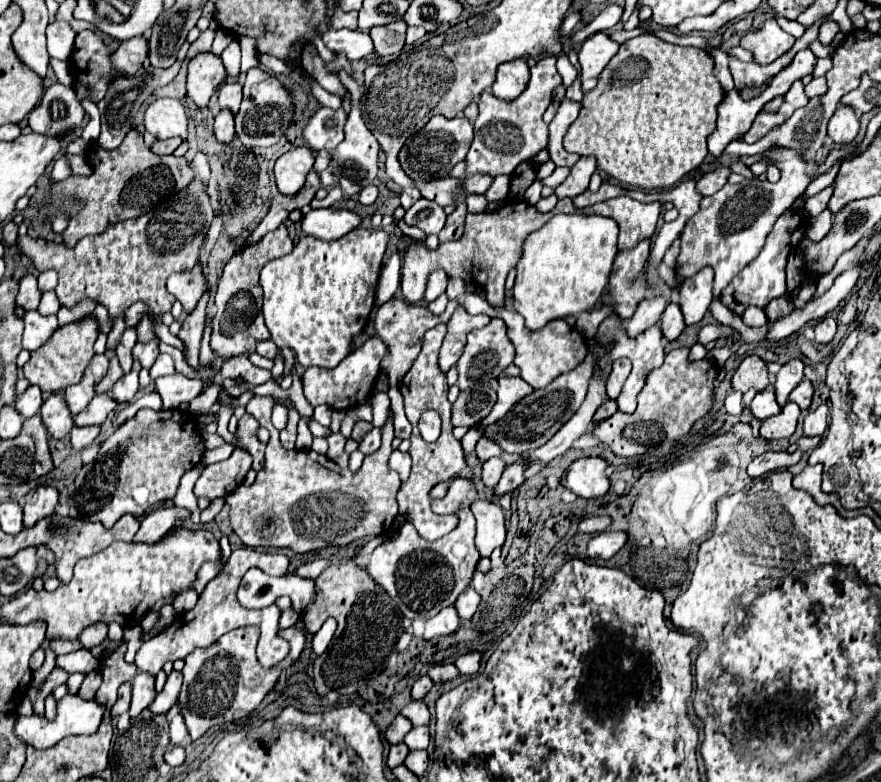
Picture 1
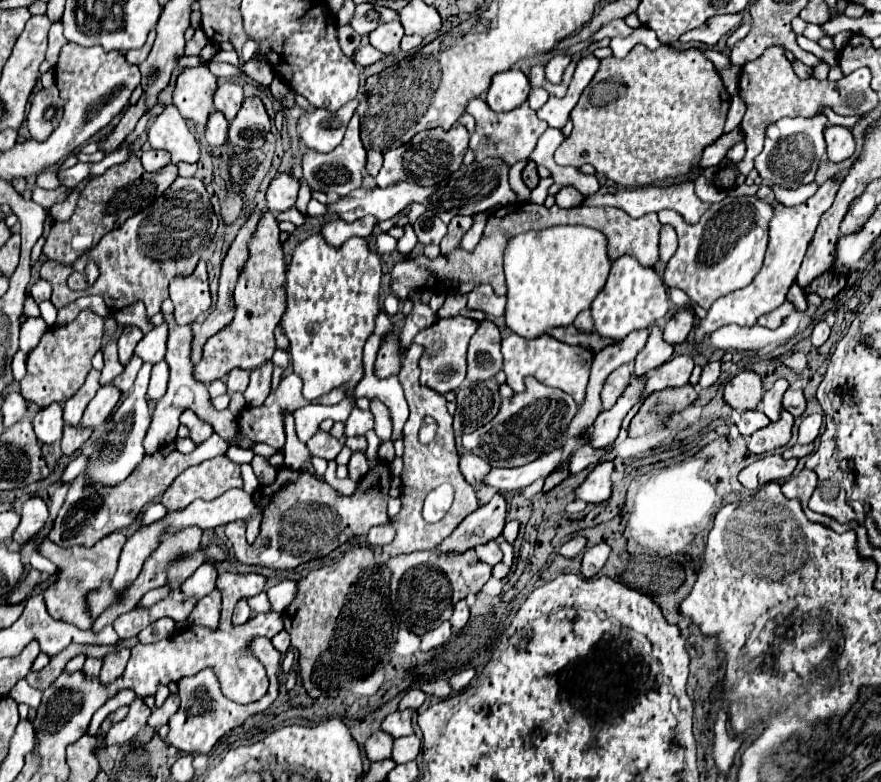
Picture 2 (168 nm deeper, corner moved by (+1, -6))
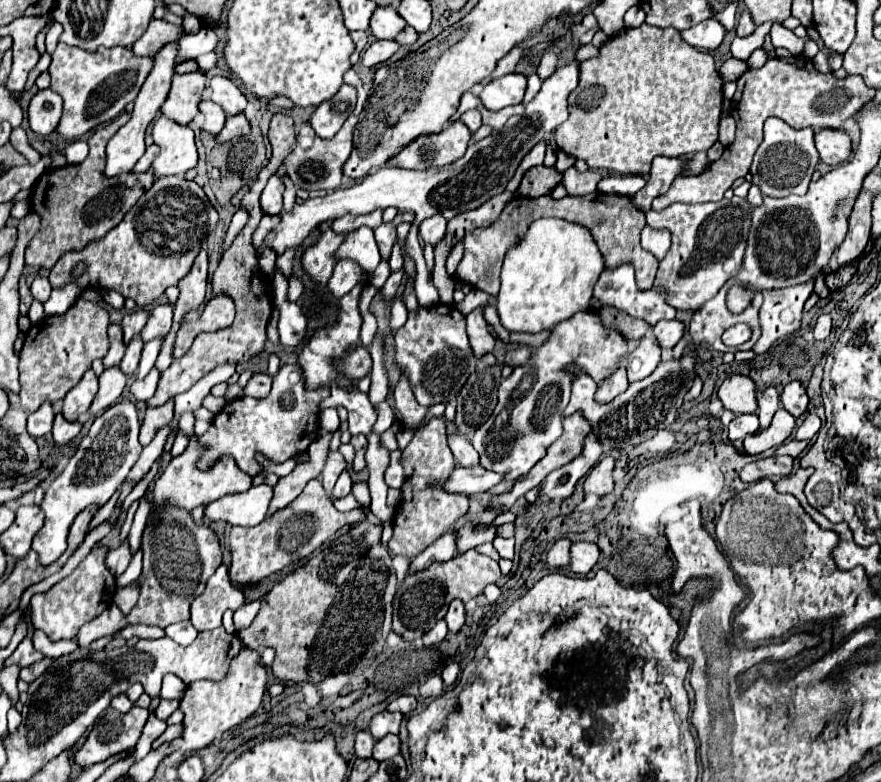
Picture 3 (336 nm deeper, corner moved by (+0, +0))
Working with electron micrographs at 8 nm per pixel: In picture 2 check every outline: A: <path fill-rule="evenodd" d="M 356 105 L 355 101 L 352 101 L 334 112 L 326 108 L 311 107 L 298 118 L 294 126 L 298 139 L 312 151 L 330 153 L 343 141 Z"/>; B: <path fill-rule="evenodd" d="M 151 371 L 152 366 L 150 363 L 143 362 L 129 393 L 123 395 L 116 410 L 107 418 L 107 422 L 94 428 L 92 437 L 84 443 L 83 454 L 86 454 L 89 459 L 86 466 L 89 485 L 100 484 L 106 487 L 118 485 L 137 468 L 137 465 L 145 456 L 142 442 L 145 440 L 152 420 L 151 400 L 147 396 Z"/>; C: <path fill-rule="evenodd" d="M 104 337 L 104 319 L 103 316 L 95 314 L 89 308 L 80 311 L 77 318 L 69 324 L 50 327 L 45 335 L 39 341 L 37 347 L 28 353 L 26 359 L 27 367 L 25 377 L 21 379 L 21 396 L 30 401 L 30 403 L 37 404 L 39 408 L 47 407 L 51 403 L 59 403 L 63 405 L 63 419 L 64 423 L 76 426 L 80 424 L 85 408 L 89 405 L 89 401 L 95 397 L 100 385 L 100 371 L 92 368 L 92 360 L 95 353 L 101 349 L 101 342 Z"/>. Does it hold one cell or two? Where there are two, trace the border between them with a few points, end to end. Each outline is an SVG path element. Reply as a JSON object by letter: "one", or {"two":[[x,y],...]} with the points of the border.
{"A":"one","B":"one","C":{"two":[[91,367],[82,384],[63,405]]}}

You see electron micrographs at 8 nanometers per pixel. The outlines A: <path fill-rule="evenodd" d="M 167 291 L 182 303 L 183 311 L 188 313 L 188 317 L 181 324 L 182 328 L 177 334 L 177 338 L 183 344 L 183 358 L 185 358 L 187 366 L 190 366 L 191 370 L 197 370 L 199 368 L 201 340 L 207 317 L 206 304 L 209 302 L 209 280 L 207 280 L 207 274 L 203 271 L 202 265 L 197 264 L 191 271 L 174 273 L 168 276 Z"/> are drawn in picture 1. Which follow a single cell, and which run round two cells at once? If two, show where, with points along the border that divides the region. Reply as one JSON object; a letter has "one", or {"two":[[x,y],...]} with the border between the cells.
{"A":{"two":[[208,290],[197,300],[195,306],[188,314]]}}

